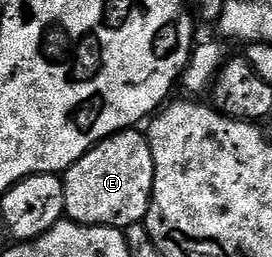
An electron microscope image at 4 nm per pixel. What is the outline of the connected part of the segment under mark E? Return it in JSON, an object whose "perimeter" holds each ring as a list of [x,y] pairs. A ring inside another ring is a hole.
{"perimeter":[[[137,128],[123,129],[121,133],[113,133],[110,137],[105,137],[100,144],[93,145],[79,161],[72,163],[70,168],[65,170],[62,186],[65,216],[71,221],[81,225],[106,225],[109,229],[123,231],[130,225],[143,224],[148,215],[154,186],[152,151],[149,143],[146,142],[145,132]]]}

